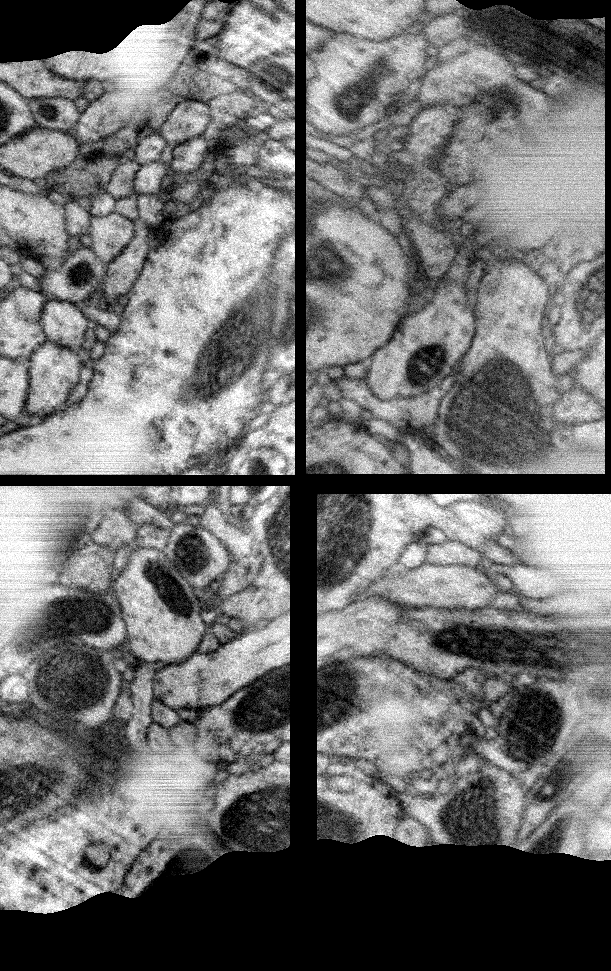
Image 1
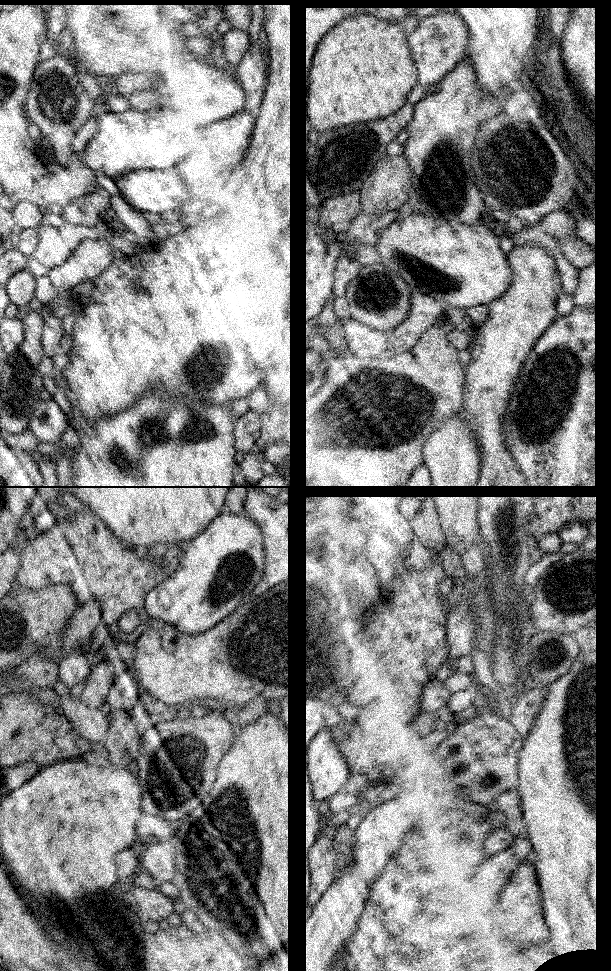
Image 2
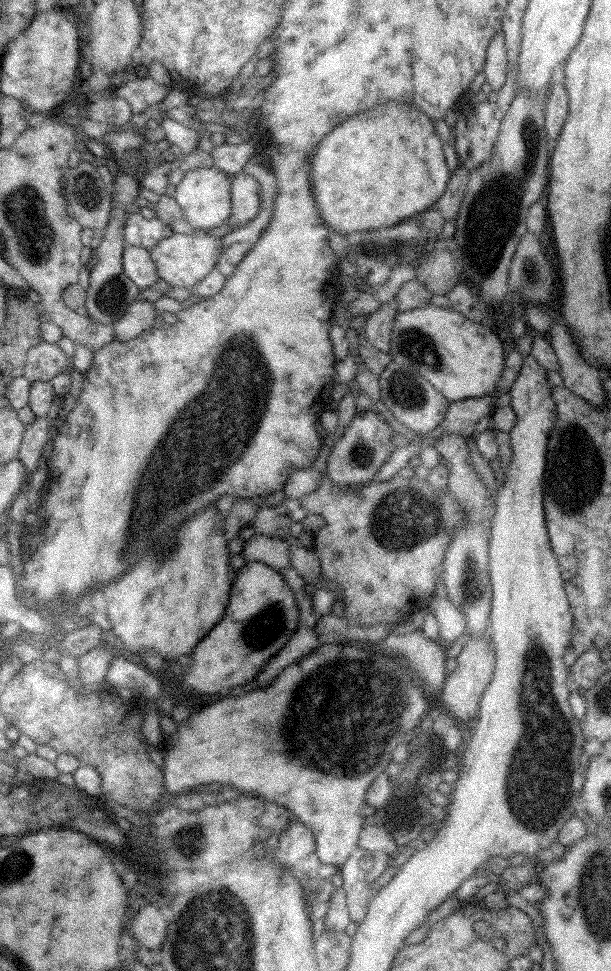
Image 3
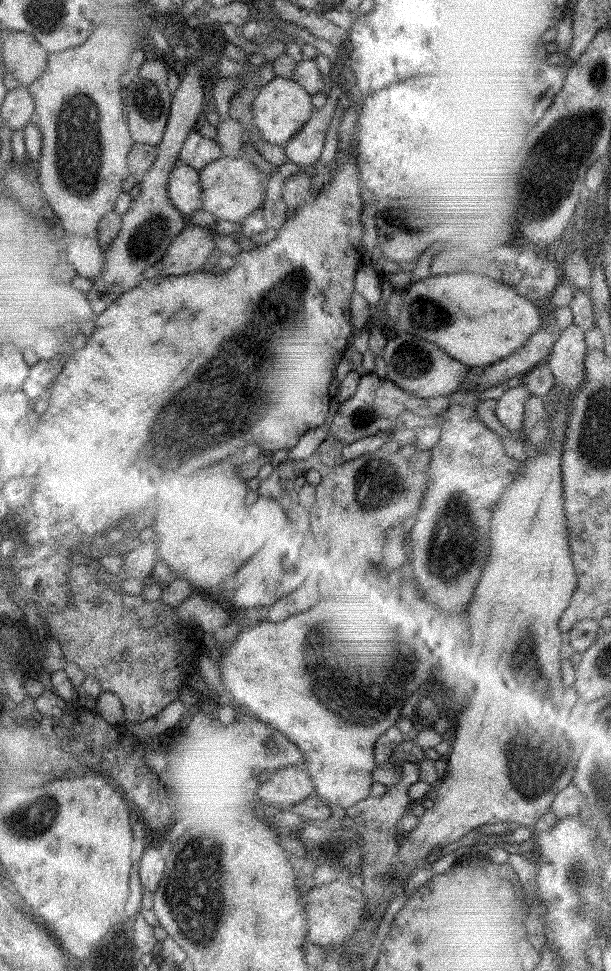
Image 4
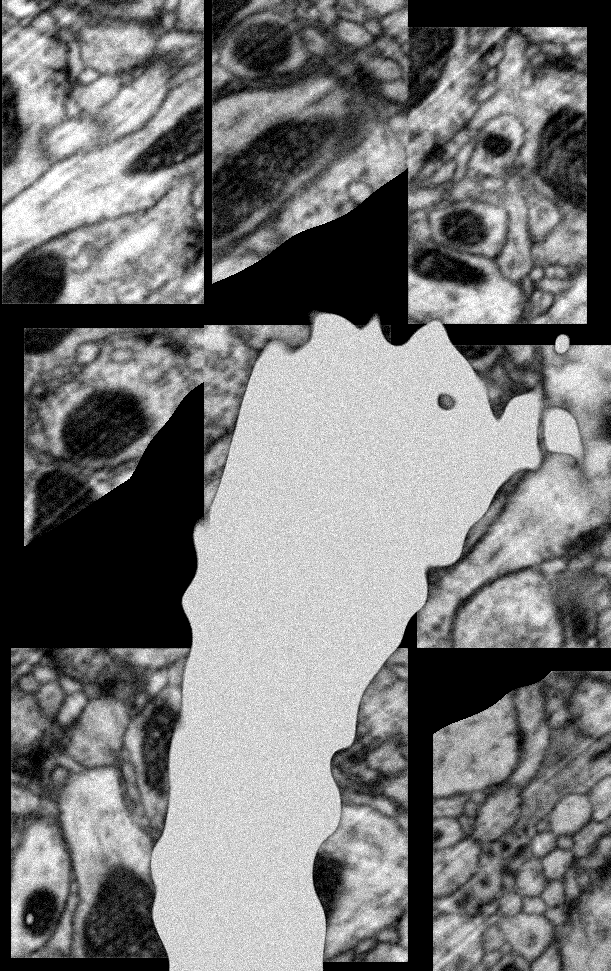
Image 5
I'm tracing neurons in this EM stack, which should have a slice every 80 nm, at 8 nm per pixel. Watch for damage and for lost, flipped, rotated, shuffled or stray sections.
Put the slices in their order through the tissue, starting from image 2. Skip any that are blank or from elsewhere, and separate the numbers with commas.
2, 1, 5, 3, 4

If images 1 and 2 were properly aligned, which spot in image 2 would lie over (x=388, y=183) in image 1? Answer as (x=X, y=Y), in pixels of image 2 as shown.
(x=74, y=530)

